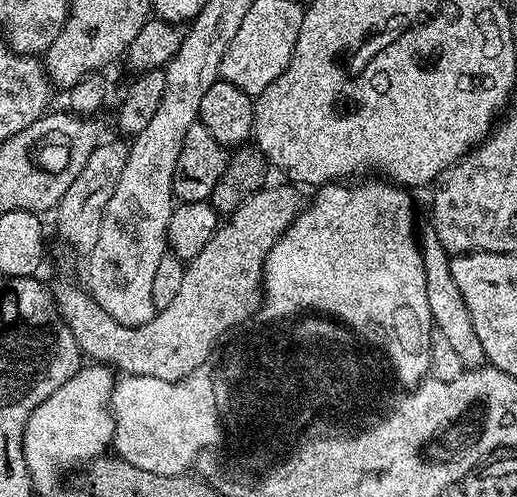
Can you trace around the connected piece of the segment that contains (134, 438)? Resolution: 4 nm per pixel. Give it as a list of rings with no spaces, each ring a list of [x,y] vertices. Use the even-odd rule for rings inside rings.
[[[197,370],[188,376],[185,380],[163,380],[162,378],[150,378],[149,376],[124,376],[117,379],[112,386],[112,395],[110,397],[110,407],[112,412],[112,442],[111,447],[115,455],[121,456],[130,466],[139,466],[142,470],[150,470],[150,474],[162,474],[163,476],[179,476],[187,473],[188,468],[197,463],[201,454],[207,453],[208,448],[216,439],[221,439],[222,425],[220,422],[220,411],[216,408],[216,399],[212,393],[212,376],[204,370]]]

